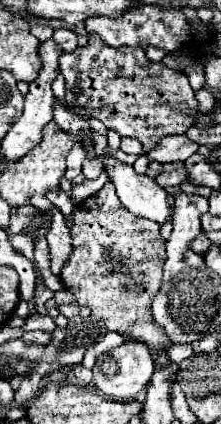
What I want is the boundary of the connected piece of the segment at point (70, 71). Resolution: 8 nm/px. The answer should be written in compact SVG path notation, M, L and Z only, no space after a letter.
M89 35L89 43L85 47L77 47L73 53L63 53L59 57L59 71L65 77L65 101L71 105L79 105L91 113L91 117L99 119L107 129L117 131L121 137L135 137L143 143L145 151L151 151L159 139L175 133L185 133L197 117L197 99L191 89L187 75L177 69L169 69L165 63L153 63L147 59L143 49L119 47L113 49L97 39L97 35Z

